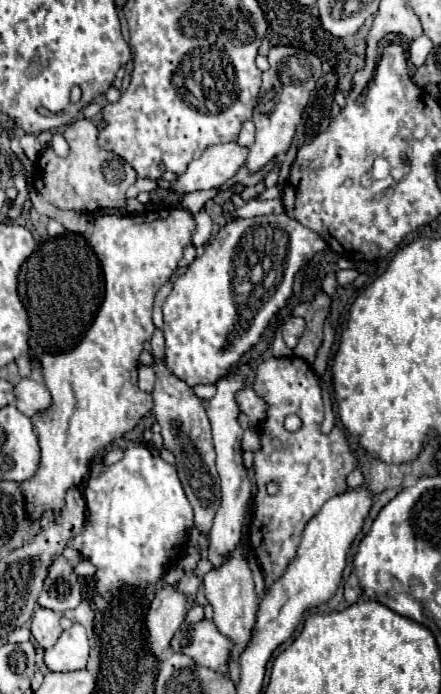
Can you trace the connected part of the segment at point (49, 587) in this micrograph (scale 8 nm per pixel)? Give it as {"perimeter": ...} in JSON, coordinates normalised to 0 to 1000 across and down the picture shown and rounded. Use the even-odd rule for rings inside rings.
{"perimeter":[[[143,798],[125,801],[111,827],[98,839],[98,850],[84,862],[84,870],[125,882],[147,882],[156,876],[175,876],[184,867],[184,841],[166,816],[143,804]]]}

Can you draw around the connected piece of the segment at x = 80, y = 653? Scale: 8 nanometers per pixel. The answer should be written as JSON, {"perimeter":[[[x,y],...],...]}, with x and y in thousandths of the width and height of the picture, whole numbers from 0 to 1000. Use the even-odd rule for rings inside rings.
{"perimeter":[[[166,899],[147,908],[134,922],[102,937],[98,954],[116,968],[166,968],[188,965],[202,945],[197,911],[184,899]]]}

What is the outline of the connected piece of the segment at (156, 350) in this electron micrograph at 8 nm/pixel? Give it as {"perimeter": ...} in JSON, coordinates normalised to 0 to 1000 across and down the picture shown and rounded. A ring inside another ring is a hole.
{"perimeter":[[[351,476],[347,487],[342,487],[342,501],[347,501],[347,510],[356,516],[370,516],[370,510],[374,510],[374,490],[370,490],[370,478],[365,476]]]}

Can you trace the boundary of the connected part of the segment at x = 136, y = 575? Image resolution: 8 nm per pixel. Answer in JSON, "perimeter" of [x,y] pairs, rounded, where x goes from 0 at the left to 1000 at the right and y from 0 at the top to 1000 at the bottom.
{"perimeter":[[[329,640],[288,646],[270,666],[229,680],[224,680],[224,663],[215,663],[215,669],[206,671],[206,689],[193,703],[193,720],[197,720],[197,749],[188,764],[161,778],[161,787],[179,793],[188,804],[206,807],[211,816],[220,818],[215,853],[224,856],[261,853],[283,841],[324,844],[361,839],[361,833],[374,827],[374,813],[406,801],[420,767],[429,755],[438,755],[438,729],[429,726],[415,709],[397,671],[342,654],[342,648]]]}

